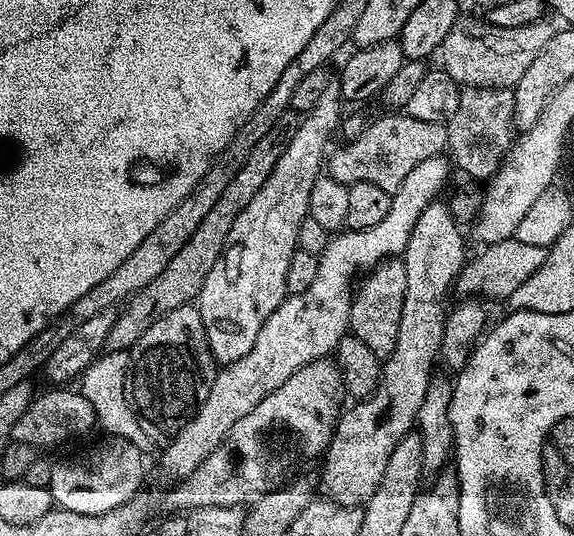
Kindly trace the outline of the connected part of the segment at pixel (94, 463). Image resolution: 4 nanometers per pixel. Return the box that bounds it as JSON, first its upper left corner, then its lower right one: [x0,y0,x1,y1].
[48,438,145,515]

